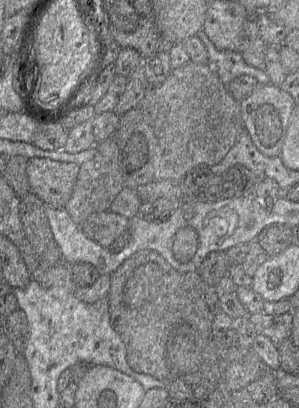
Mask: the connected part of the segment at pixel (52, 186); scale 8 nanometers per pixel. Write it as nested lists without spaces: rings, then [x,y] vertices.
[[[29,158],[26,174],[30,192],[40,198],[46,206],[63,208],[70,199],[80,165],[49,158]]]

